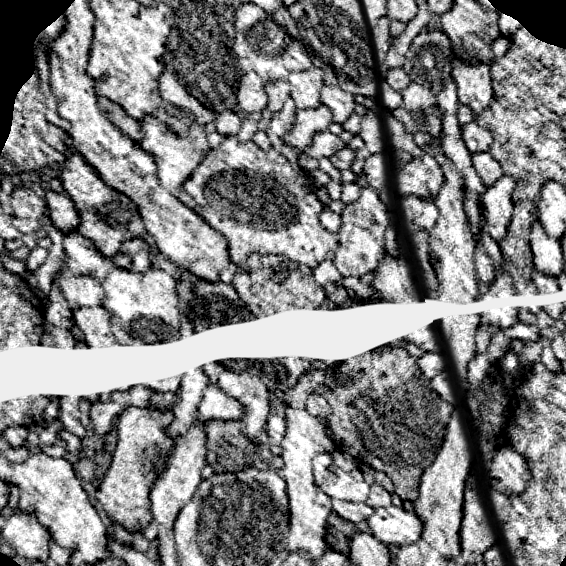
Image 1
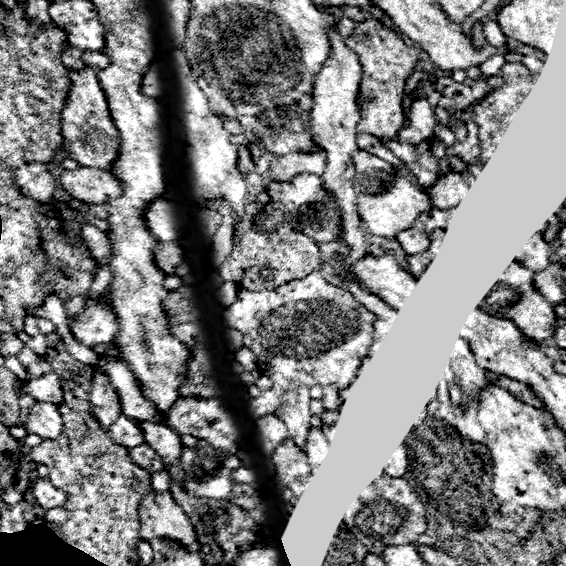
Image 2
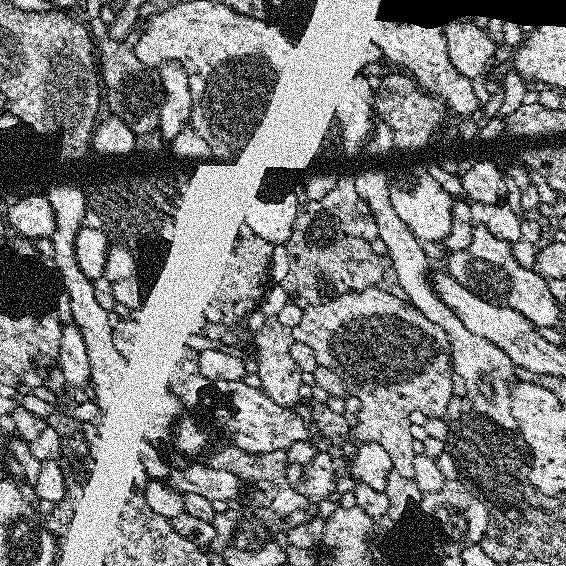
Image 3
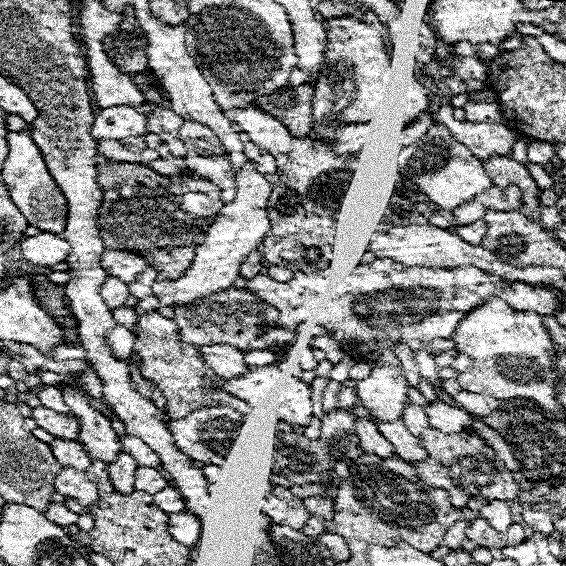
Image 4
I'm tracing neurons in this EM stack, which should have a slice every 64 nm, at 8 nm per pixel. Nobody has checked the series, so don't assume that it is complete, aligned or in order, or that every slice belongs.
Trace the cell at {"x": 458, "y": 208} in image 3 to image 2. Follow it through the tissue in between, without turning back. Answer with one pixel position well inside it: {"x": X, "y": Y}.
{"x": 414, "y": 241}

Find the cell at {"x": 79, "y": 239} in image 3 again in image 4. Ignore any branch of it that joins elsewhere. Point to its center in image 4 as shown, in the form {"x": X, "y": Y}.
{"x": 121, "y": 264}

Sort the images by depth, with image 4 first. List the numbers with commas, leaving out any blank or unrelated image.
4, 1, 2, 3

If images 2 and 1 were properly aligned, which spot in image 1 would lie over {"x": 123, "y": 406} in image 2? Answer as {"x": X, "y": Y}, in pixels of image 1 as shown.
{"x": 480, "y": 202}

